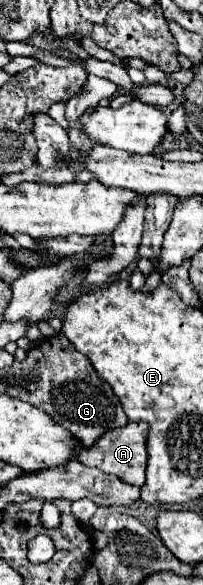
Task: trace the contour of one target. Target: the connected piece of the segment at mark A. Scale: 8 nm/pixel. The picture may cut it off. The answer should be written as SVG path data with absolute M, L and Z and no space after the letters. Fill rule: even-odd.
M129 422L125 428L115 428L107 434L103 434L83 456L79 456L79 462L85 466L99 468L103 472L109 472L113 476L119 476L119 480L143 486L145 484L145 468L147 468L147 422Z

